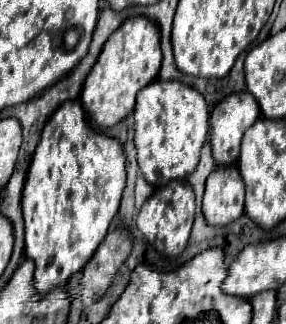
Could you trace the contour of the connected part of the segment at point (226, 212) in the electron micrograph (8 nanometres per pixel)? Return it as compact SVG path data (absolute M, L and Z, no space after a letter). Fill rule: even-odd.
M236 165L216 167L210 173L202 211L208 225L228 225L244 213L244 183Z

